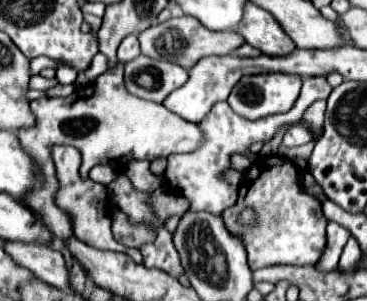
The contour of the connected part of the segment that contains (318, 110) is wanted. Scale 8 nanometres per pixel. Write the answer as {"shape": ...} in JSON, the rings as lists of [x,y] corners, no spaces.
{"shape":[[[315,100],[313,106],[309,106],[309,110],[305,112],[305,120],[311,124],[313,130],[321,132],[323,128],[323,114],[325,114],[325,106],[327,106],[327,100]]]}

